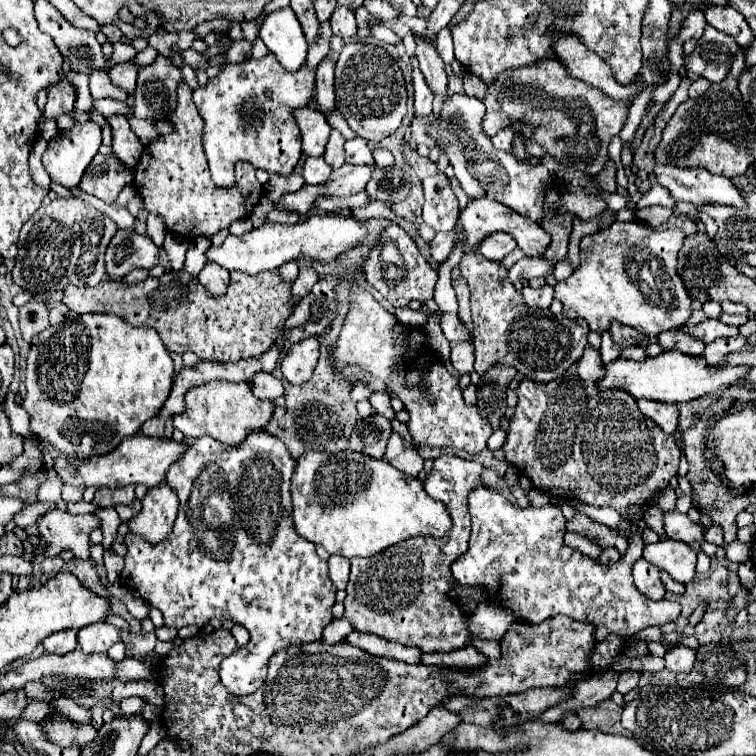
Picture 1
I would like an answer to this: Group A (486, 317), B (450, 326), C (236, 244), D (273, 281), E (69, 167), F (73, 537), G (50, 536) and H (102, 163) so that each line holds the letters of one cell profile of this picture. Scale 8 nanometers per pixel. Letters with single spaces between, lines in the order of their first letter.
A
B
C
D
E
F G
H

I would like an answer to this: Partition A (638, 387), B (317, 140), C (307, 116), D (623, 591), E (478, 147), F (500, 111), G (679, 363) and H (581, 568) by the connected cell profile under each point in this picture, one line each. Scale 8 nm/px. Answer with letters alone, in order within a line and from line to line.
A G
B C
D H
E
F

